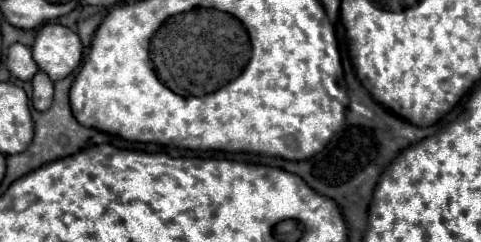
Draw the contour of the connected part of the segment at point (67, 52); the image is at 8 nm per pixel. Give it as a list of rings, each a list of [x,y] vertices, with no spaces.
[[[59,23],[41,27],[31,48],[35,63],[53,81],[73,73],[83,60],[83,45],[79,35]]]

